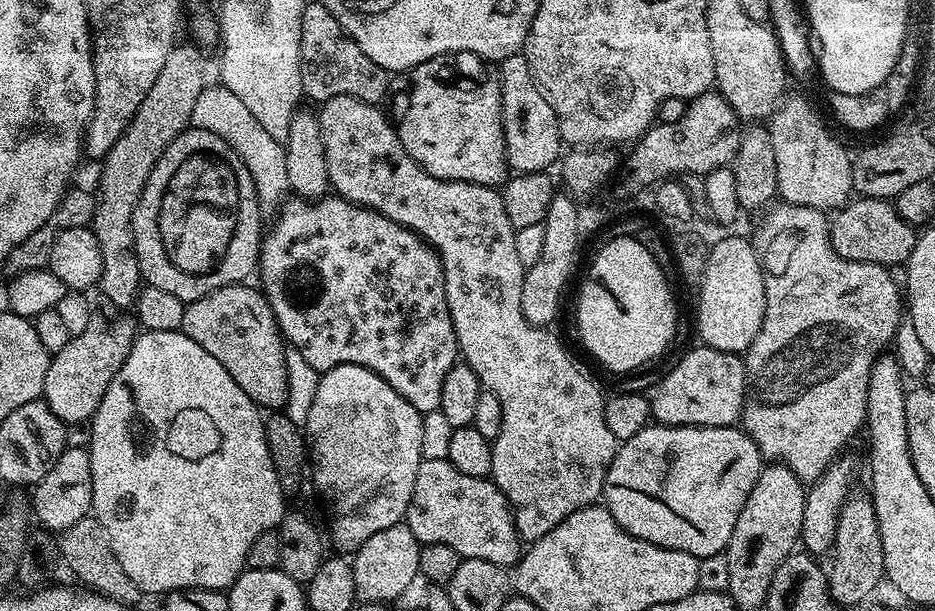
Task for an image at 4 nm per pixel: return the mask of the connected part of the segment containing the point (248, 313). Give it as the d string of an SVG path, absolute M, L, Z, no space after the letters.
M251 283L231 284L222 286L210 294L206 294L197 300L190 300L185 303L182 314L181 332L185 332L206 354L218 358L222 366L226 366L226 374L242 386L242 390L261 409L280 410L283 409L288 393L288 379L286 378L286 354L284 349L286 341L280 334L280 327L276 324L276 319L272 313L272 308L268 304L268 298L259 287L251 288Z

